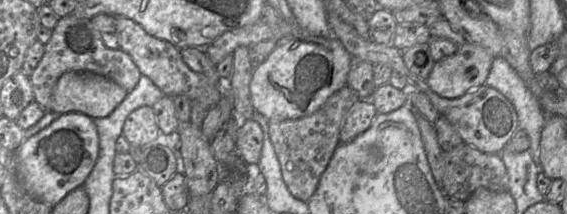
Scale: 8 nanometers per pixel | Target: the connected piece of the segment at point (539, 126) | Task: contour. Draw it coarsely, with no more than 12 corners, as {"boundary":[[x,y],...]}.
{"boundary":[[503,56],[485,84],[515,108],[518,128],[540,168],[540,138],[548,115]]}

